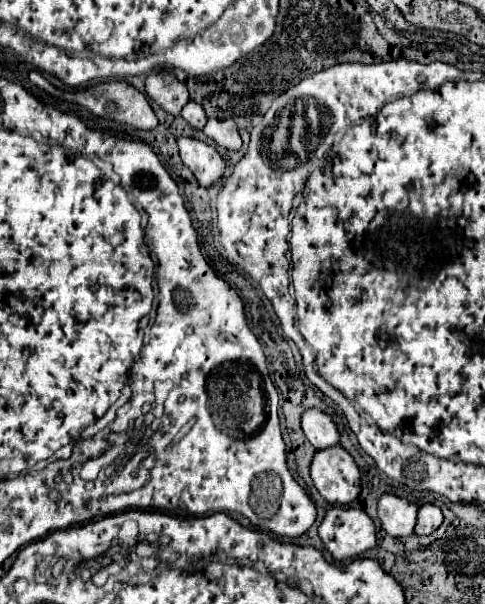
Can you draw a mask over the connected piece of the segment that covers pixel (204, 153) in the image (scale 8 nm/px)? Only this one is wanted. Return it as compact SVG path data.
M188 137L178 139L178 147L182 163L194 173L194 177L202 187L210 189L214 183L218 183L224 177L226 163L214 147Z

